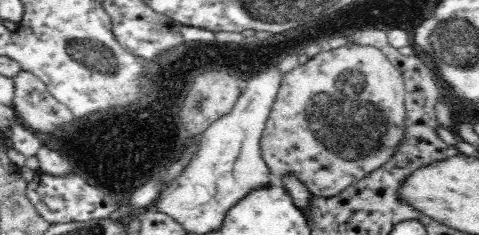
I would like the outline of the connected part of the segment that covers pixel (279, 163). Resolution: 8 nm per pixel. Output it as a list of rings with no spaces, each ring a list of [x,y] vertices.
[[[346,43],[337,49],[317,53],[306,63],[300,64],[292,71],[281,76],[276,99],[272,103],[270,113],[268,113],[268,119],[266,119],[262,133],[263,136],[260,137],[260,154],[262,154],[262,160],[266,162],[270,173],[280,179],[284,179],[286,175],[294,175],[313,195],[319,195],[320,197],[335,196],[343,192],[349,185],[355,184],[369,173],[376,171],[376,169],[388,163],[394,157],[396,148],[401,144],[405,136],[406,91],[407,89],[400,70],[396,69],[396,66],[384,55],[384,52],[374,46]]]

